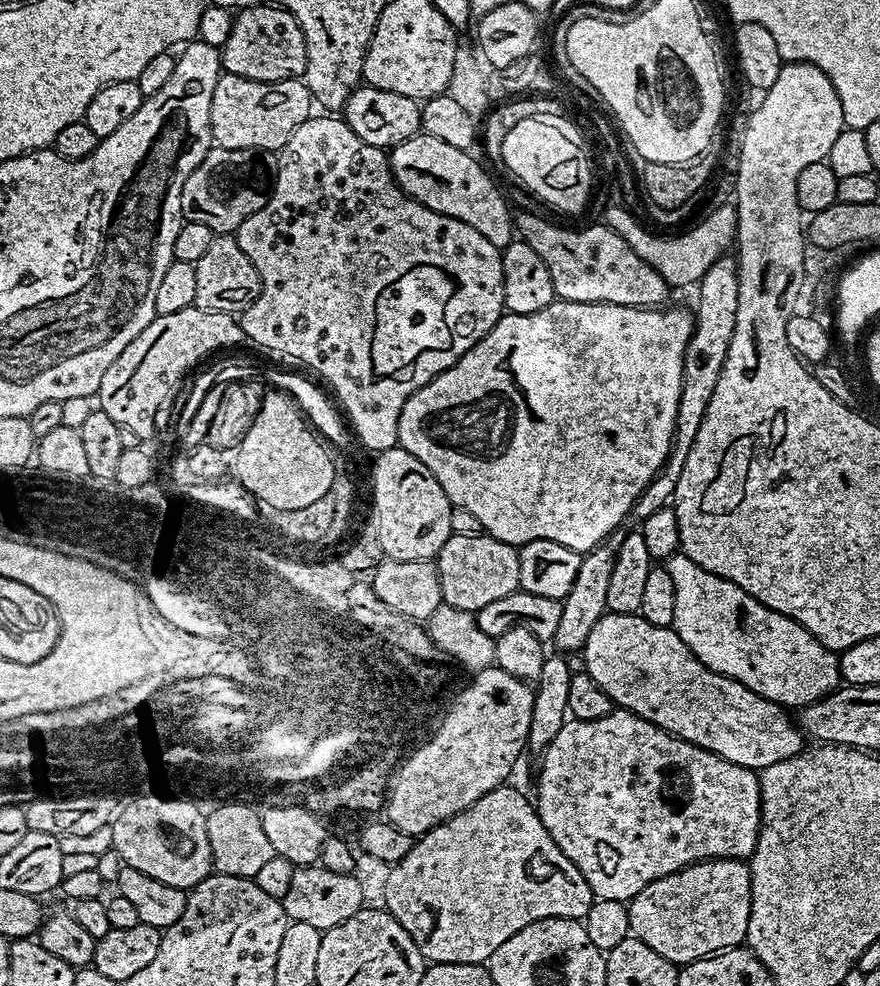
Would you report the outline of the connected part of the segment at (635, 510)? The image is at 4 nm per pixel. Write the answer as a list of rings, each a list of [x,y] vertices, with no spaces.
[[[731,255],[720,256],[706,270],[700,279],[698,291],[700,297],[694,307],[694,323],[692,337],[684,351],[682,368],[682,398],[679,399],[678,418],[674,428],[674,438],[670,446],[670,454],[666,462],[658,470],[658,474],[642,490],[642,494],[632,507],[631,515],[643,522],[654,514],[654,510],[662,510],[673,503],[678,486],[678,478],[682,478],[682,466],[686,466],[686,458],[690,458],[690,446],[694,446],[694,438],[698,438],[698,430],[702,426],[702,418],[706,418],[706,406],[710,406],[710,398],[714,398],[714,386],[718,386],[718,374],[722,374],[722,366],[726,362],[726,354],[730,350],[730,338],[734,338],[734,322],[738,314],[738,274],[737,261]]]

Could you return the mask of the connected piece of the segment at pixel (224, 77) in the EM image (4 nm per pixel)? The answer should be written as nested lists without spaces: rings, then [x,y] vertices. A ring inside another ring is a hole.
[[[224,72],[218,78],[218,86],[214,86],[214,98],[210,102],[210,126],[213,141],[221,148],[242,150],[253,148],[256,152],[275,152],[290,142],[290,134],[302,126],[313,115],[314,101],[308,85],[303,79],[283,80],[282,82],[258,82],[250,78],[242,78],[238,74]]]

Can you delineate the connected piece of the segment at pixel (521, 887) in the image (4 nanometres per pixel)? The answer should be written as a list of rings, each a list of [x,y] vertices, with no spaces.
[[[508,787],[495,788],[490,794],[478,798],[478,802],[474,802],[474,806],[470,806],[465,812],[451,816],[445,824],[440,824],[437,828],[432,828],[424,833],[413,843],[406,858],[402,858],[387,869],[388,877],[384,880],[383,907],[403,926],[406,934],[410,934],[410,938],[414,938],[425,961],[432,964],[483,965],[492,957],[494,950],[498,950],[498,946],[502,946],[502,942],[506,942],[506,938],[514,938],[514,934],[518,934],[518,930],[522,930],[522,926],[530,926],[530,922],[538,922],[542,918],[583,921],[584,916],[590,910],[594,897],[586,878],[582,878],[578,866],[574,866],[574,862],[570,862],[570,858],[566,858],[566,854],[562,854],[562,850],[558,850],[554,838],[550,838],[546,826],[542,826],[535,803],[529,797],[527,800],[518,789]]]

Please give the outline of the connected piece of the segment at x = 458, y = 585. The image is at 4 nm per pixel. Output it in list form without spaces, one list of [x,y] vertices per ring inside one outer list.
[[[490,535],[451,536],[434,560],[444,595],[443,603],[475,614],[482,606],[490,606],[490,602],[506,598],[506,594],[520,588],[519,561],[520,553],[513,545]]]

